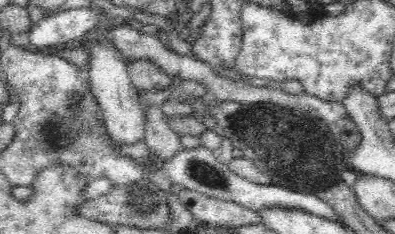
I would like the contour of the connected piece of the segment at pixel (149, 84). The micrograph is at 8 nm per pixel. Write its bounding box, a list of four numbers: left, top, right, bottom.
[126,58,175,91]

